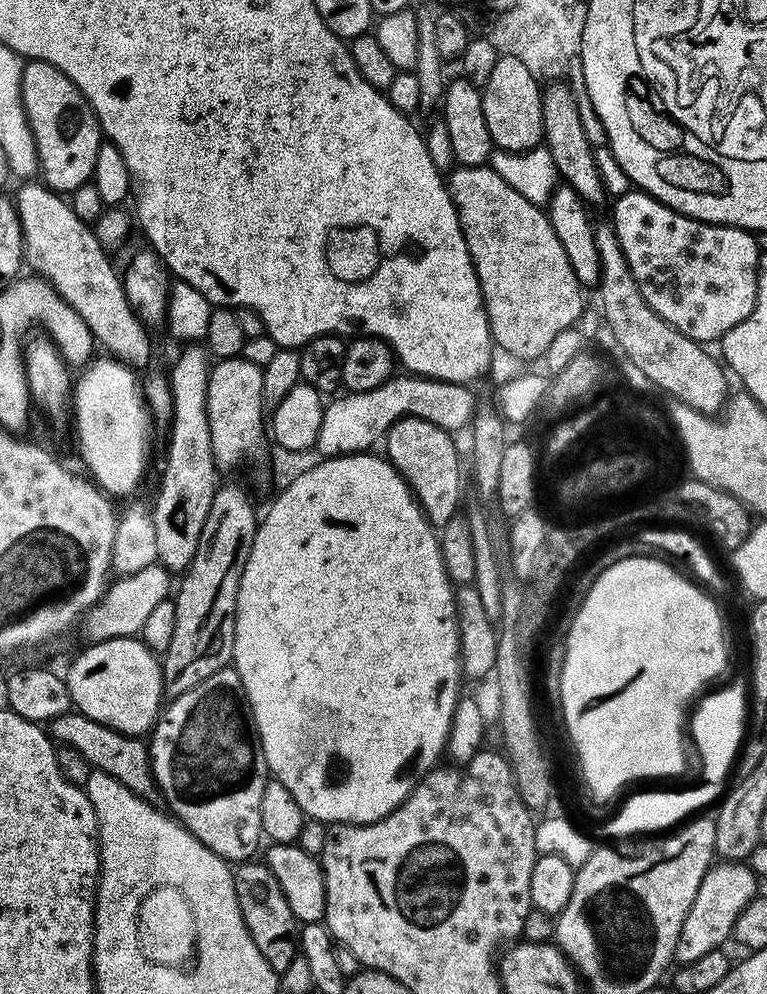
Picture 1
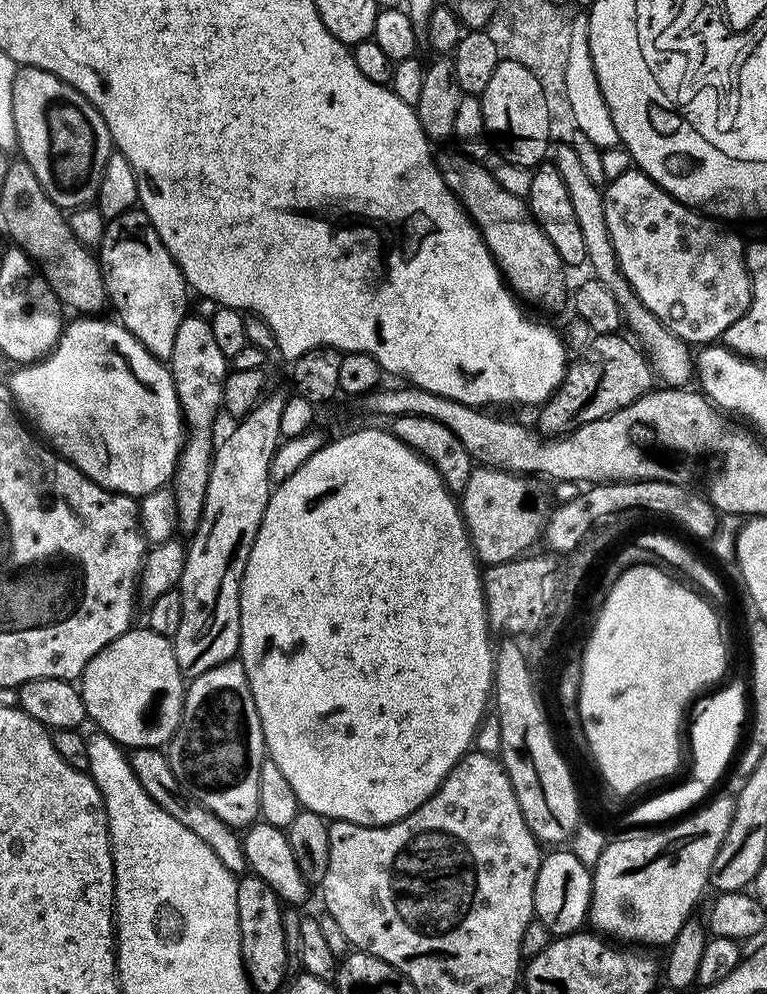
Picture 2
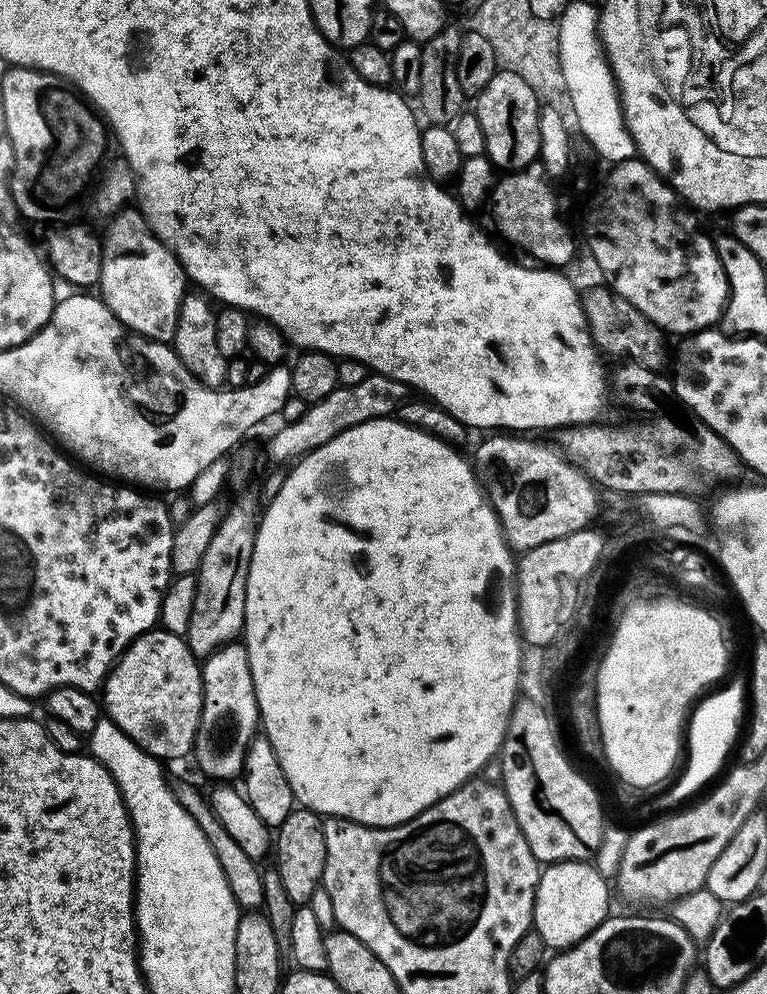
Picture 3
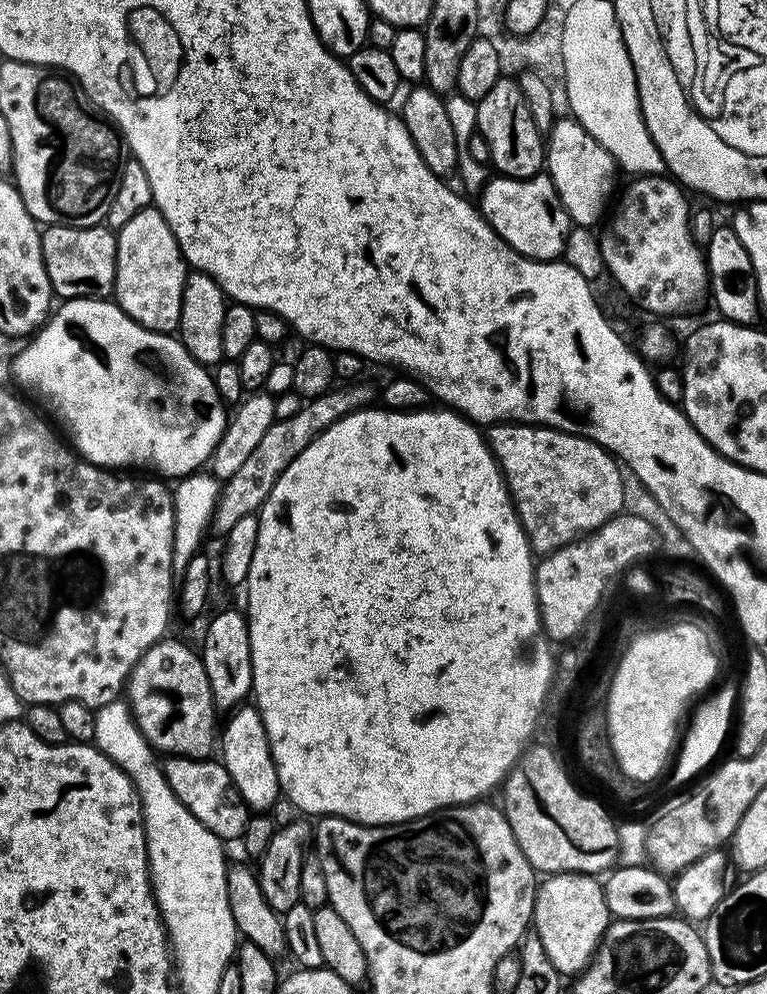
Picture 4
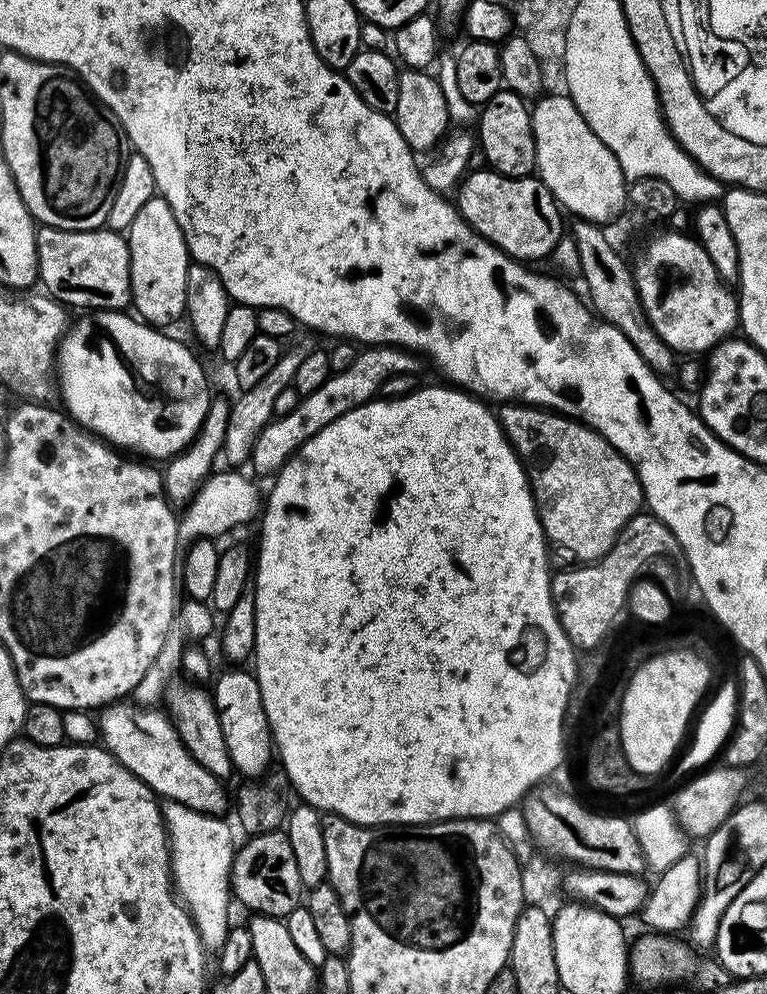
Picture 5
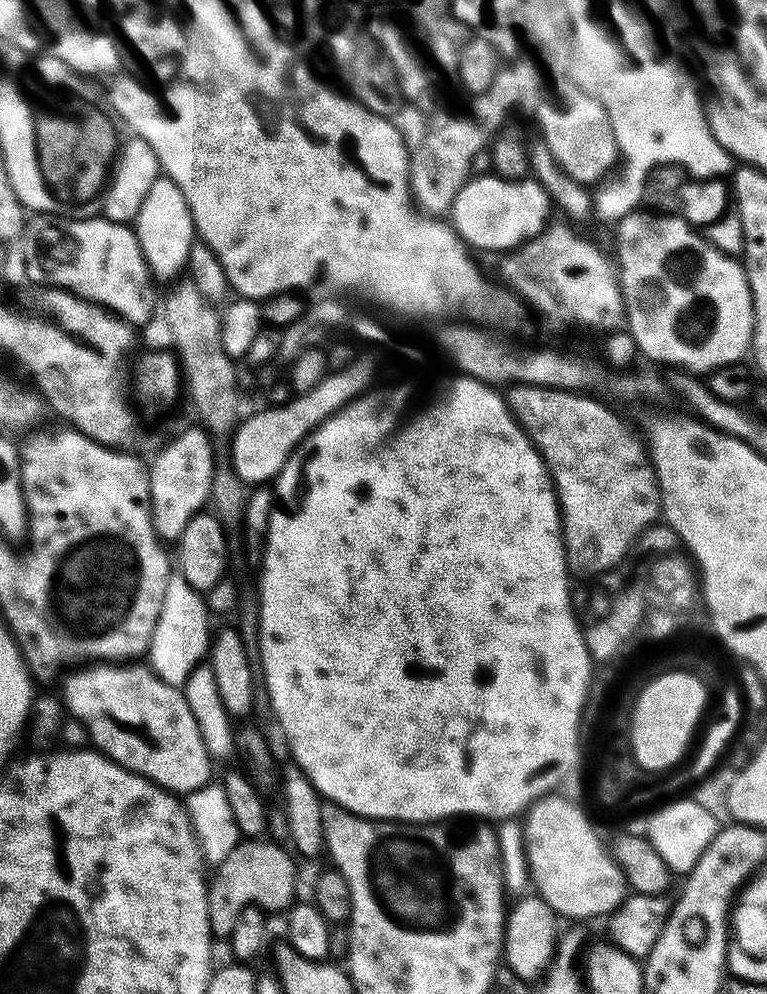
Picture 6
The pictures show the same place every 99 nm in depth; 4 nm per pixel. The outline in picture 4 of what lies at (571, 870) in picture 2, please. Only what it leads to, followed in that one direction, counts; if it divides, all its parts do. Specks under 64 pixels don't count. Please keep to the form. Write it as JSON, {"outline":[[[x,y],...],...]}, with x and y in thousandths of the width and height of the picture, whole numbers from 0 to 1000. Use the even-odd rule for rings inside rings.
{"outline":[[[757,877],[716,880],[699,894],[699,914],[694,916],[694,924],[696,940],[712,956],[712,964],[717,964],[733,980],[755,980],[772,967],[795,929],[786,888],[776,880]]]}

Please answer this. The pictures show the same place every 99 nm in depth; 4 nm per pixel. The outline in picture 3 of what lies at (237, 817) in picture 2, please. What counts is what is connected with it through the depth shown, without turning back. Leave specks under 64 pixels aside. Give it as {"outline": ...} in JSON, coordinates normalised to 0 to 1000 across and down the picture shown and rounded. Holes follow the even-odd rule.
{"outline":[[[313,646],[292,649],[265,665],[263,679],[263,718],[249,760],[256,761],[257,771],[282,785],[276,787],[302,787],[317,778],[318,760],[325,746],[335,739],[339,722],[322,652]]]}

